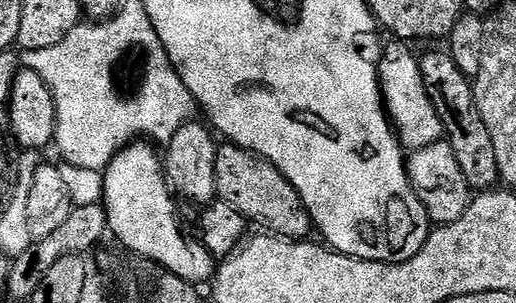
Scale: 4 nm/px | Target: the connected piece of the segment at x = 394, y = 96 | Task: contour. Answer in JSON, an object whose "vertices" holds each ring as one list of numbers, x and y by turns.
{"vertices":[[391,39,388,42,388,45,386,42,382,46,379,59,379,89,399,144,404,150,414,151,444,140,441,117,437,115,437,107,433,107,433,99,429,99,429,91,425,91,425,79,421,79,417,53,406,41]]}

